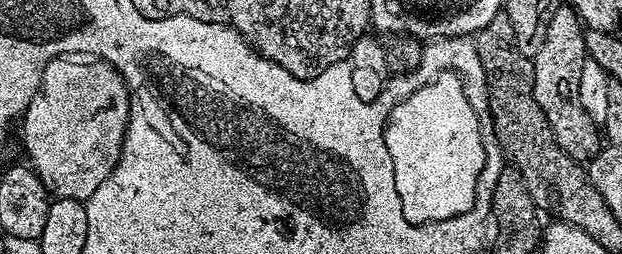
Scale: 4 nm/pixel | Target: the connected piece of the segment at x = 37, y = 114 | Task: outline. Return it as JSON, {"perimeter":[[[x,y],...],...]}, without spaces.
{"perimeter":[[[73,56],[53,57],[44,67],[42,81],[30,106],[20,118],[22,145],[30,156],[29,168],[33,169],[46,187],[57,198],[76,198],[85,201],[114,169],[122,154],[122,140],[130,118],[130,91],[126,80],[113,65],[97,59],[75,59]]]}

